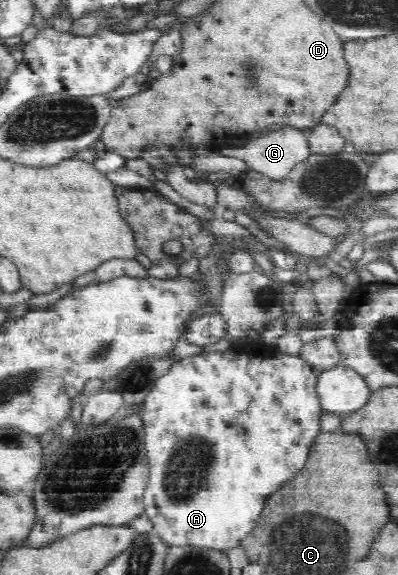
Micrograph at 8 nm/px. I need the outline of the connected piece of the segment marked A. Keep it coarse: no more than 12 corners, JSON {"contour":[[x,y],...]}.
{"contour":[[262,340],[143,401],[167,545],[243,545],[321,432],[317,371]]}

